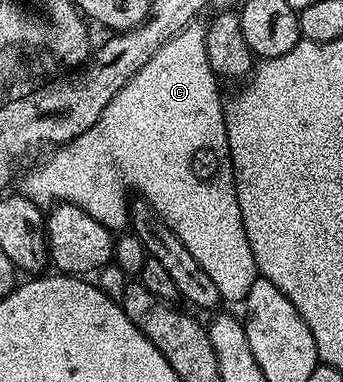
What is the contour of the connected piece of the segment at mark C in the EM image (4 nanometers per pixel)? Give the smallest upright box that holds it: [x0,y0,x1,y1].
[22,36,258,305]

